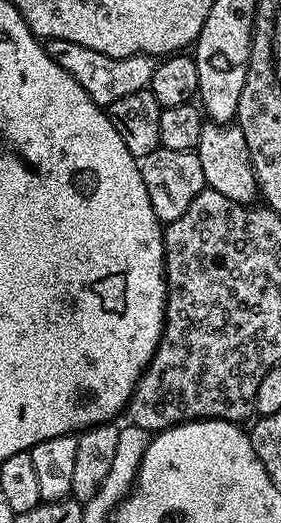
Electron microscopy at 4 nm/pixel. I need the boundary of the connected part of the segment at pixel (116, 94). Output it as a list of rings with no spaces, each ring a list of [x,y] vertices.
[[[65,38],[48,39],[45,47],[49,58],[53,58],[53,62],[57,62],[65,74],[73,74],[81,90],[85,90],[85,94],[89,94],[89,98],[100,106],[112,104],[117,102],[117,98],[125,98],[125,94],[135,94],[137,90],[148,87],[156,65],[156,61],[149,56],[113,58],[109,54],[97,54],[97,50],[89,50],[89,46],[65,42]]]

